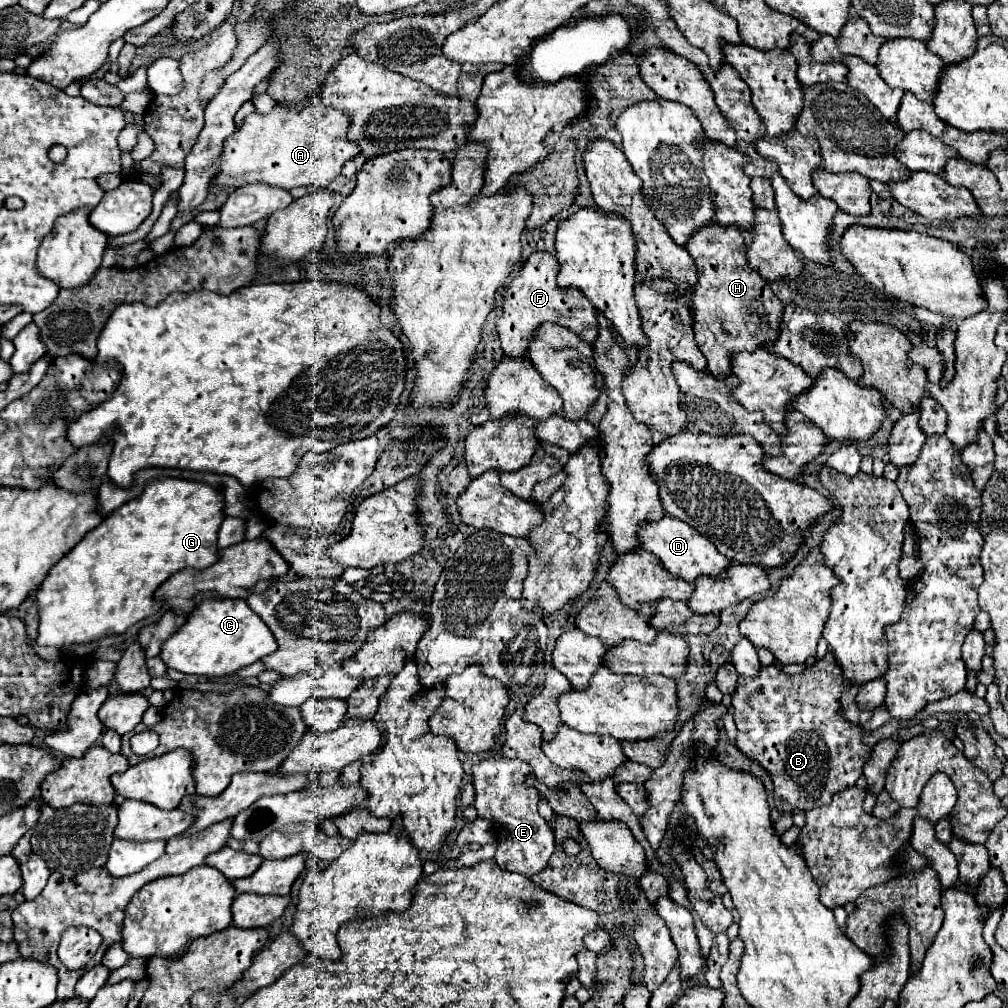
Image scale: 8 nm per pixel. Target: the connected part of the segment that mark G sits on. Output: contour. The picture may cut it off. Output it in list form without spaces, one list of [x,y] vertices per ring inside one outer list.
[[[164,478],[148,482],[144,492],[116,508],[104,518],[100,526],[90,530],[50,572],[34,594],[38,608],[38,646],[70,648],[76,644],[90,644],[104,636],[122,634],[130,626],[150,618],[160,610],[160,602],[154,602],[156,588],[172,574],[194,568],[204,570],[218,560],[216,526],[224,520],[222,496],[208,484],[188,482],[176,478]]]

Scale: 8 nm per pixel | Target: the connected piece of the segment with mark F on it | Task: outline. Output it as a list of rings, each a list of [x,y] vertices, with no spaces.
[[[542,250],[542,252],[534,252],[526,260],[516,280],[508,284],[504,292],[504,304],[502,304],[504,314],[500,320],[496,320],[496,330],[500,334],[504,354],[526,356],[528,340],[532,338],[536,326],[540,326],[540,322],[546,322],[546,320],[556,320],[568,326],[588,342],[596,340],[598,322],[596,322],[596,310],[592,302],[588,302],[588,298],[584,298],[584,294],[580,294],[580,290],[574,286],[560,288],[556,284],[556,274],[558,274],[558,260],[550,252]]]

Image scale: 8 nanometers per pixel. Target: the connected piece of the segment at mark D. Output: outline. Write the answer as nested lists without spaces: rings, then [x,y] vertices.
[[[664,516],[656,522],[644,522],[644,526],[638,530],[638,540],[640,540],[642,550],[656,554],[660,558],[660,562],[668,568],[670,574],[684,578],[686,582],[692,582],[700,574],[716,576],[716,574],[720,574],[720,570],[730,566],[730,560],[724,558],[716,550],[716,546],[712,546],[712,542],[708,538],[704,538],[696,530],[692,530],[686,522],[680,522],[678,518],[672,518],[672,516]]]

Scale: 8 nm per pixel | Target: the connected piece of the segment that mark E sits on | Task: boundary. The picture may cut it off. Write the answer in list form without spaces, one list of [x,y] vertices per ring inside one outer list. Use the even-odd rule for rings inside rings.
[[[482,760],[472,766],[472,784],[476,792],[474,808],[478,818],[498,826],[496,838],[496,856],[498,866],[518,872],[522,876],[534,876],[544,866],[548,866],[548,858],[554,850],[554,832],[548,822],[538,812],[540,794],[536,788],[526,786],[524,778],[530,774],[530,766],[524,760]]]

